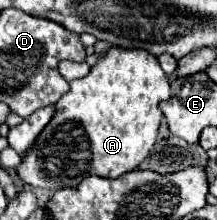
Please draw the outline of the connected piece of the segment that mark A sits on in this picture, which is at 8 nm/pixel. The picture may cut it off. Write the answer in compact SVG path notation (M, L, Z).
M109 47L109 51L93 65L89 75L75 79L69 85L71 89L57 101L51 125L43 129L35 149L31 149L31 153L27 153L23 163L17 167L21 179L31 187L63 189L79 185L89 175L115 179L127 171L135 171L155 145L159 123L163 119L159 103L171 97L169 77L161 69L157 57L145 49Z

